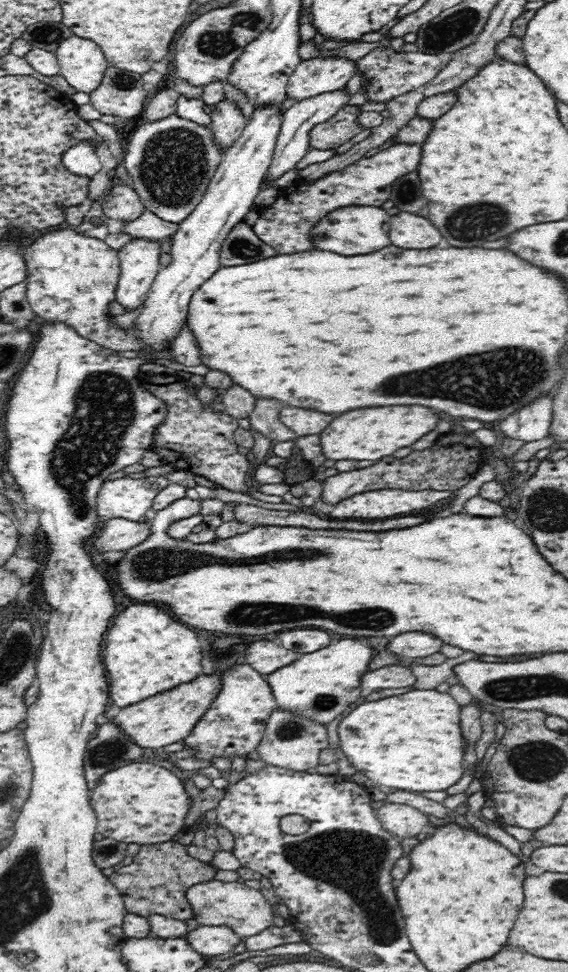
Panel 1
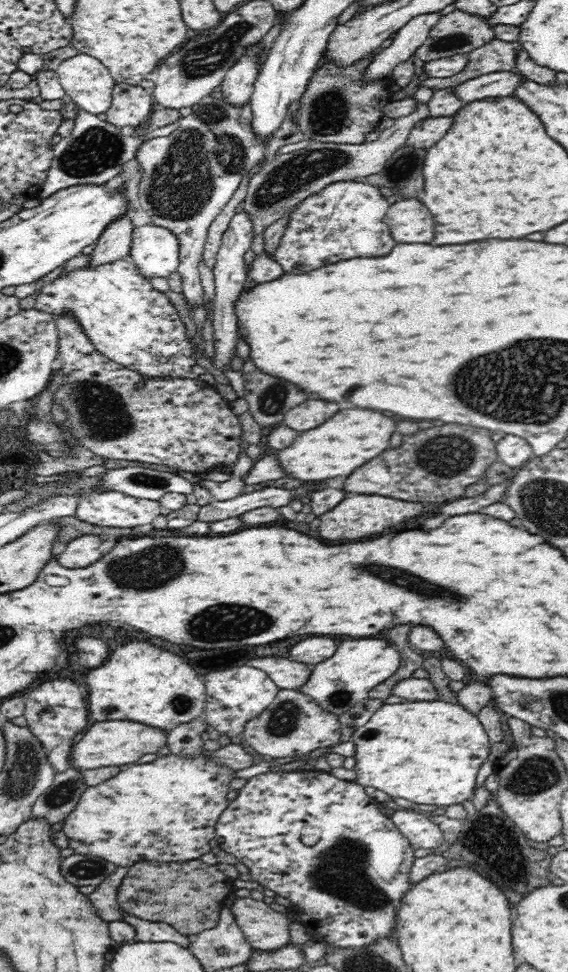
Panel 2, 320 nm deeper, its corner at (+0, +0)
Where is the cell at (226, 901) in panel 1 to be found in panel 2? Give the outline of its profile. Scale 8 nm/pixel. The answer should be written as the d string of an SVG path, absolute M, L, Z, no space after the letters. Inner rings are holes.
M236 898L228 904L238 927L244 933L246 940L253 950L276 951L290 945L290 926L297 920L290 910L289 913L275 912L270 908L267 900L253 900L250 898Z

